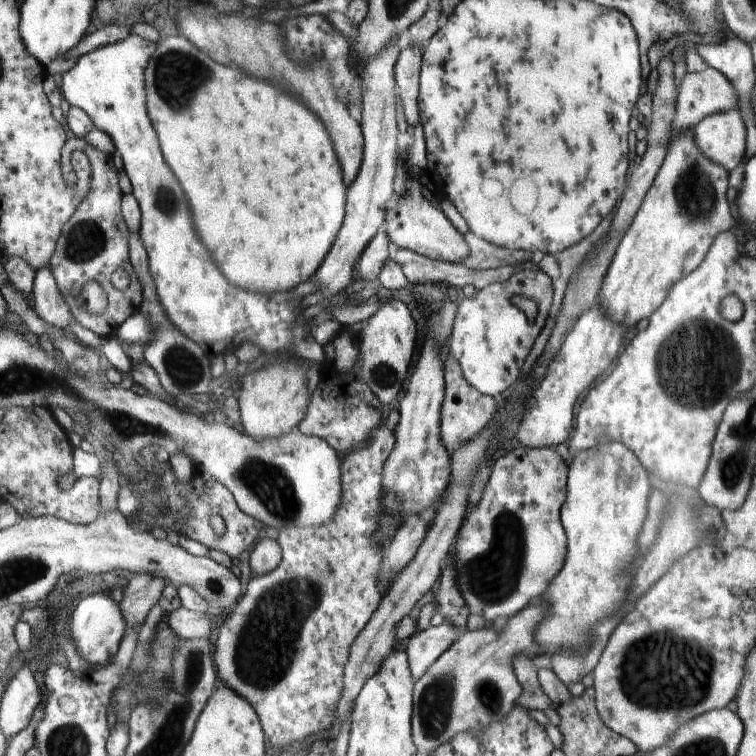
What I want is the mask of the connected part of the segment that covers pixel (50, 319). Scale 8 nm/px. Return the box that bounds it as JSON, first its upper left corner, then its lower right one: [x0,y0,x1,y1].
[33,267,76,330]

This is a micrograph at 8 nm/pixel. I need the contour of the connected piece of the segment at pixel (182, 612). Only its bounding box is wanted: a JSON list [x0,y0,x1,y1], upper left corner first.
[169,606,210,640]

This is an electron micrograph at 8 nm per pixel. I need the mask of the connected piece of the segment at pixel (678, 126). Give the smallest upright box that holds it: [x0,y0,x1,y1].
[673,67,739,138]

